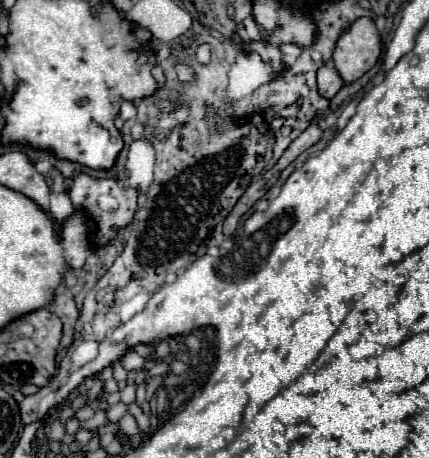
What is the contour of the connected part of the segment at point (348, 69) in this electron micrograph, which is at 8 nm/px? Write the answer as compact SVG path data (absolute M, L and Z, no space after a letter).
M358 17L336 41L334 67L346 83L356 81L374 67L380 57L380 33L370 17Z

